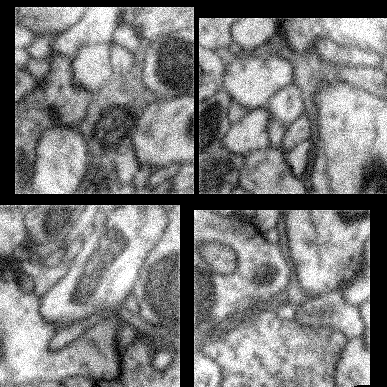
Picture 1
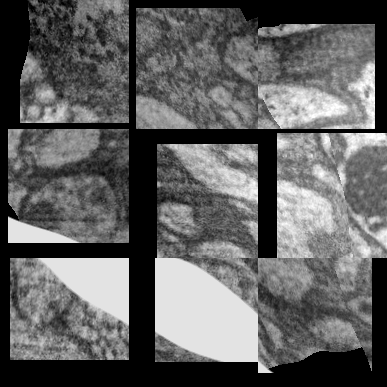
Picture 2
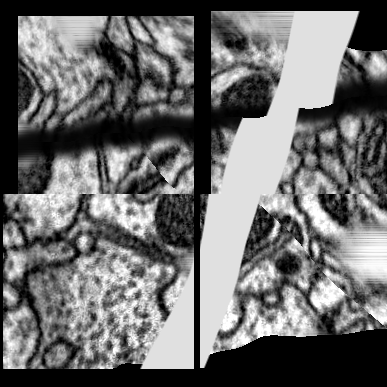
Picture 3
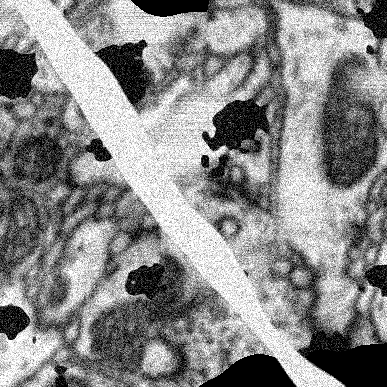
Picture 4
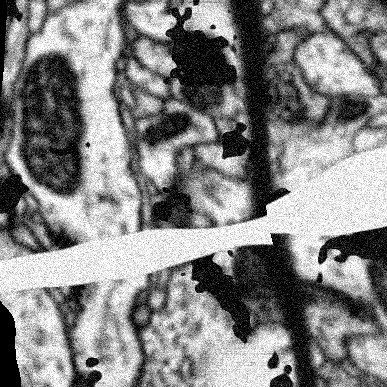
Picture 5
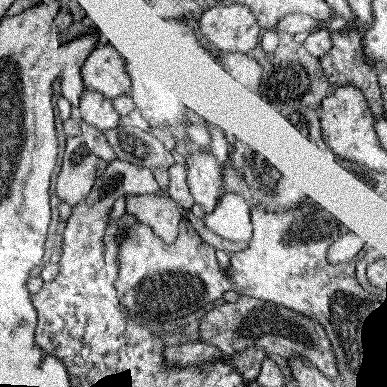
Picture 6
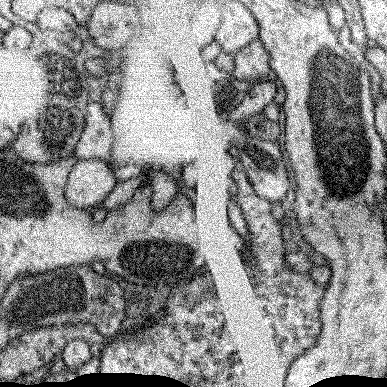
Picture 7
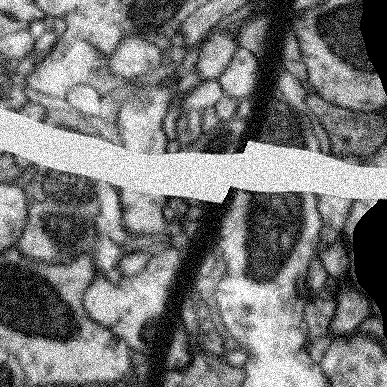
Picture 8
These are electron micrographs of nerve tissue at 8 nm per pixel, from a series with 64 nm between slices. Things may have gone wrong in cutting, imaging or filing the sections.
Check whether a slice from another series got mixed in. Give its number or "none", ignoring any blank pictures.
2

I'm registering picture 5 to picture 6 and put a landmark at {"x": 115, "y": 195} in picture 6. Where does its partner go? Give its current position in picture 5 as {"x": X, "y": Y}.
{"x": 180, "y": 140}

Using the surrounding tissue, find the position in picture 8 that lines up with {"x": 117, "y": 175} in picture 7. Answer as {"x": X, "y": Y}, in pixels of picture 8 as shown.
{"x": 124, "y": 246}

